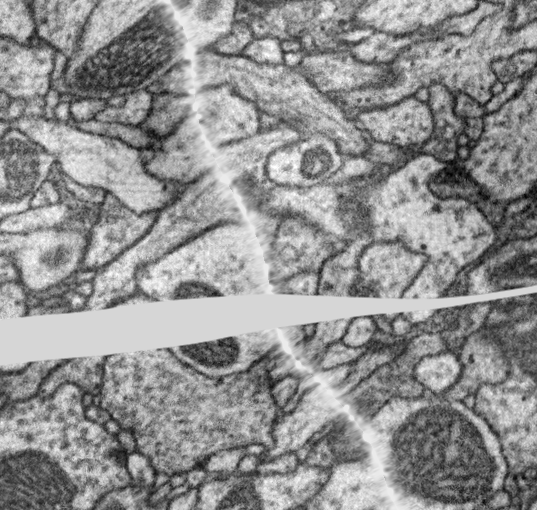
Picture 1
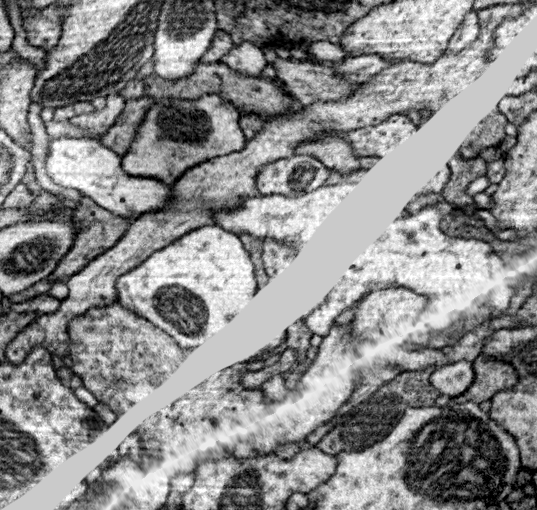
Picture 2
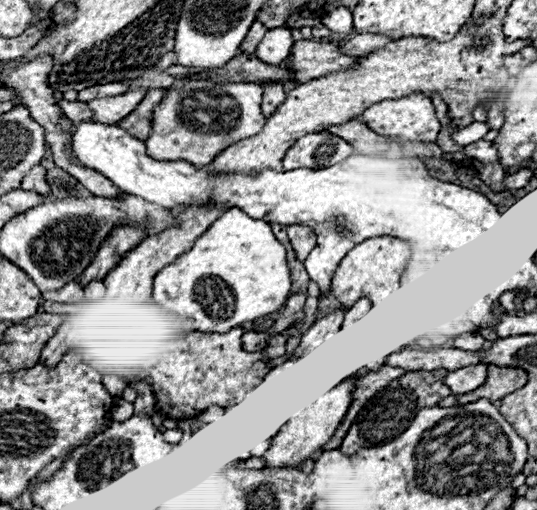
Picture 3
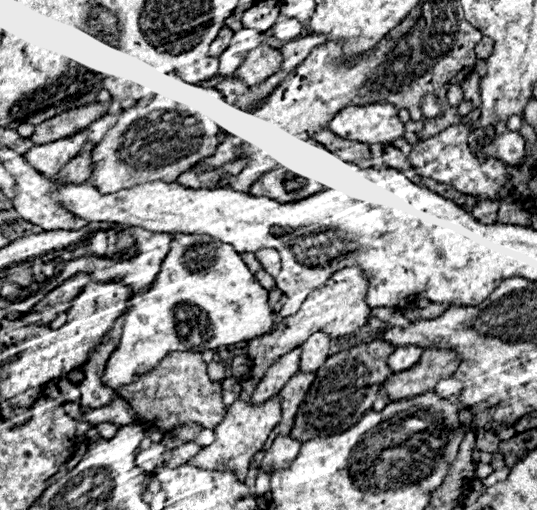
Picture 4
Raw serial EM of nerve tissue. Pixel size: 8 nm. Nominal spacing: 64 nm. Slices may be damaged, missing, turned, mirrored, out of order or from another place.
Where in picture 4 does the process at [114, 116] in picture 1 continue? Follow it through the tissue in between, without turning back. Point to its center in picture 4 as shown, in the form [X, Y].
[47, 159]

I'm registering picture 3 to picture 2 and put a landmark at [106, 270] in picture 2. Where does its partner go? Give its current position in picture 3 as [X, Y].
[140, 261]

